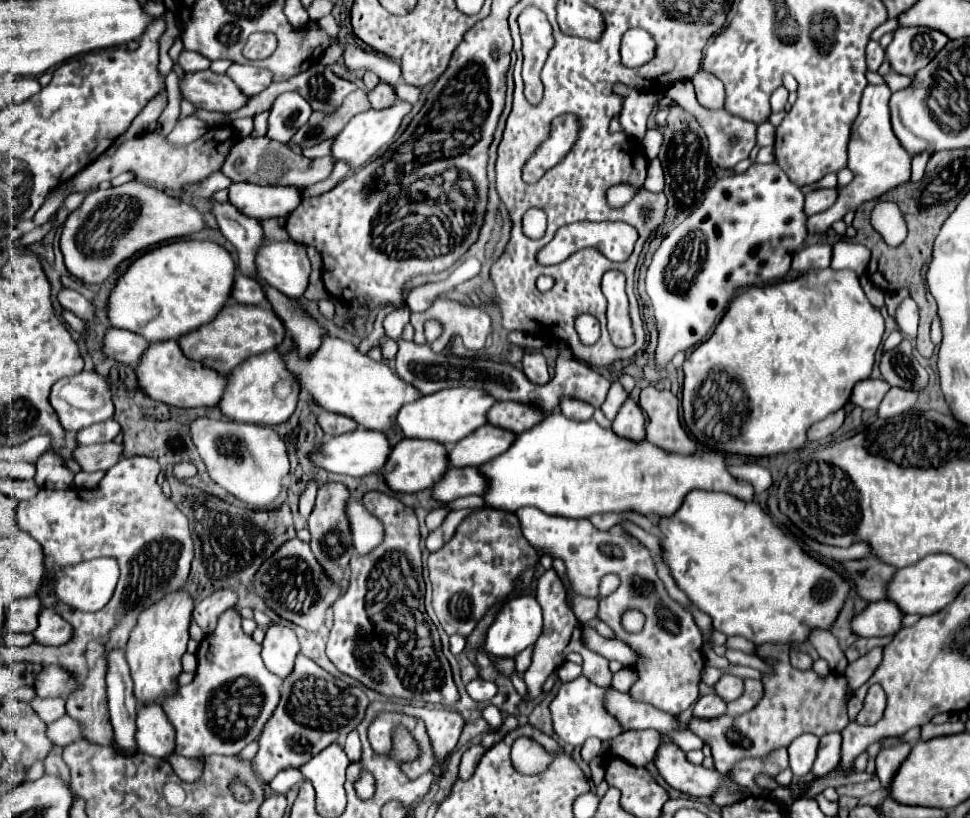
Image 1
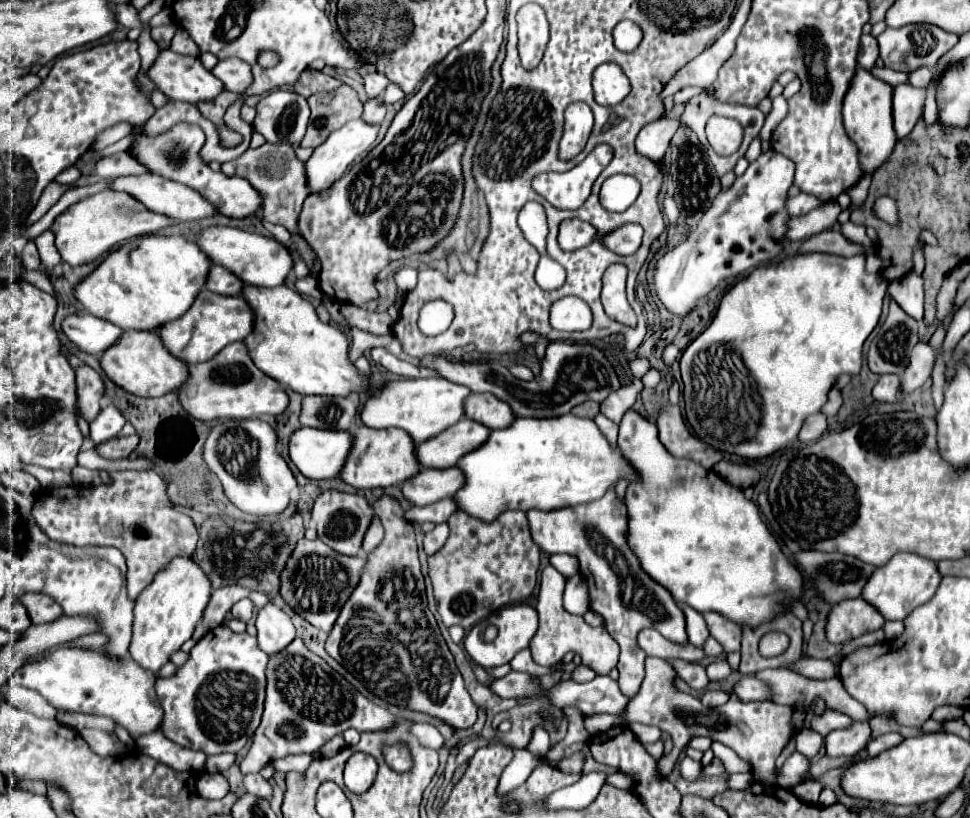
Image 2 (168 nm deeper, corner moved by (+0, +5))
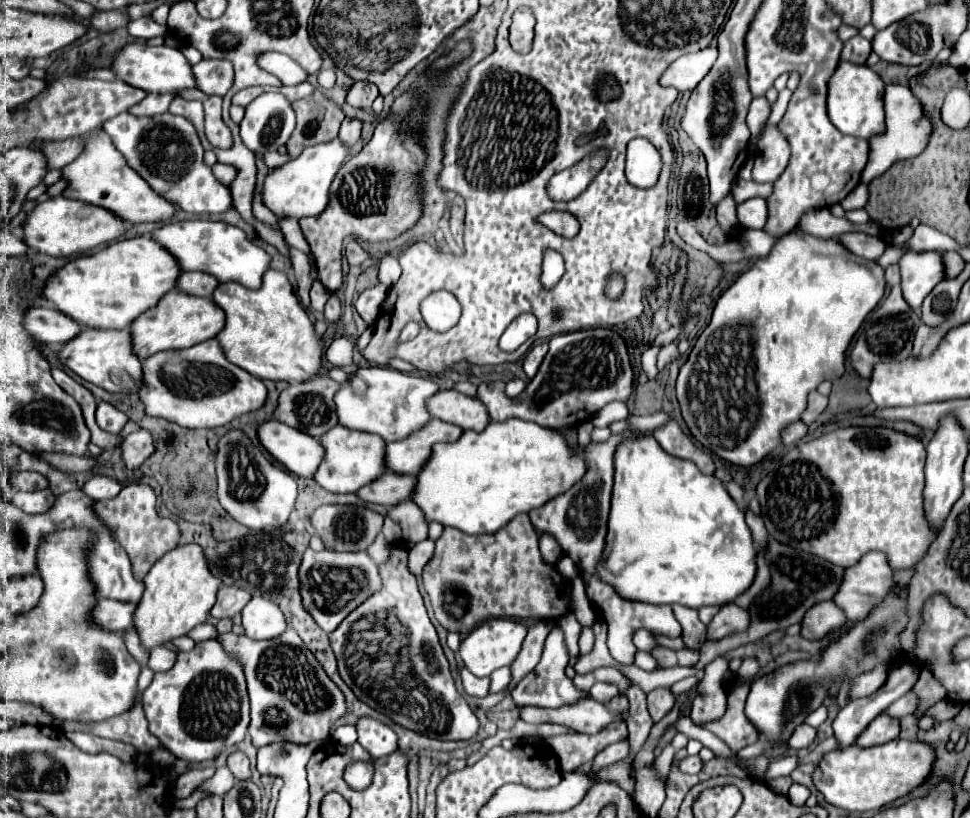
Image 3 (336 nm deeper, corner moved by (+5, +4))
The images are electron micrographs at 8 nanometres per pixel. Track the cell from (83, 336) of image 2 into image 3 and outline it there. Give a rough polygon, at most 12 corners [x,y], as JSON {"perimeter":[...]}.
{"perimeter":[[30,307],[24,329],[40,343],[66,343],[82,331],[54,307]]}

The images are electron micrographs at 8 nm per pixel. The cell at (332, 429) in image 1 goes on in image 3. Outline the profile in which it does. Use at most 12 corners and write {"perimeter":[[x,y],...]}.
{"perimeter":[[340,383],[288,385],[274,417],[310,437],[338,425]]}

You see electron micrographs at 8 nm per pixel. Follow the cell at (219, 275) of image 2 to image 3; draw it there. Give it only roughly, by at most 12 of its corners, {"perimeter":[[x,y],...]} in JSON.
{"perimeter":[[180,273],[176,289],[210,297],[218,279],[208,273]]}

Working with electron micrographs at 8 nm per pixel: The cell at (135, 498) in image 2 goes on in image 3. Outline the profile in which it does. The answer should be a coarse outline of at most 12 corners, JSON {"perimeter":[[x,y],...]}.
{"perimeter":[[124,485],[96,513],[126,547],[134,575],[178,547],[150,485]]}

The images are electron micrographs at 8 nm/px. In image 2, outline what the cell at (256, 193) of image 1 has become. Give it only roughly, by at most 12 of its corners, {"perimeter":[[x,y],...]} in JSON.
{"perimeter":[[177,124],[135,138],[137,162],[199,190],[223,216],[247,218],[263,196],[243,178],[213,172],[205,134]]}

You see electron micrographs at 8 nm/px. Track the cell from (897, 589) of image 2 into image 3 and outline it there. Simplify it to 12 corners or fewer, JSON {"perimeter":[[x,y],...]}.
{"perimeter":[[886,555],[846,567],[832,599],[848,621],[864,619],[892,589]]}

